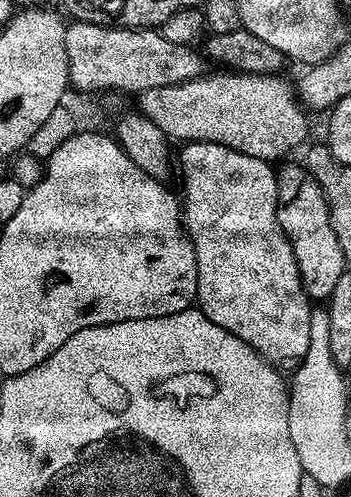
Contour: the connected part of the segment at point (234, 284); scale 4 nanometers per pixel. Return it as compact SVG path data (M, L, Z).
M193 140L181 148L184 149L180 156L178 152L178 176L180 172L180 180L184 183L182 215L196 255L196 299L200 311L210 318L210 322L218 322L222 330L230 330L230 334L242 338L242 342L249 344L269 364L299 365L314 342L313 305L304 293L294 250L278 222L277 169L267 160L230 150L221 144L207 144L205 140Z

